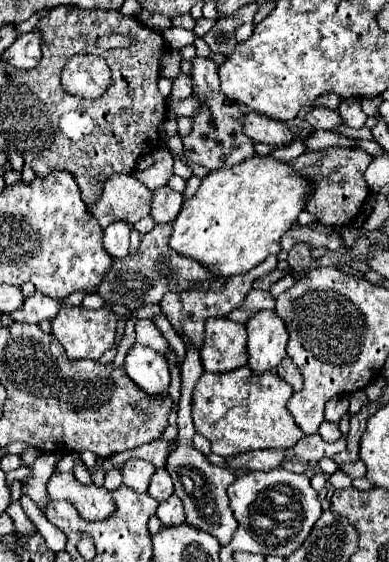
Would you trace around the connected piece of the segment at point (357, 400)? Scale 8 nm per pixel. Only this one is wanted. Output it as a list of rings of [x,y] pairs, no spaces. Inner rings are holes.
[[[360,390],[358,394],[350,394],[350,410],[348,410],[348,414],[354,416],[364,404],[368,404],[368,396],[366,396],[364,390]]]

